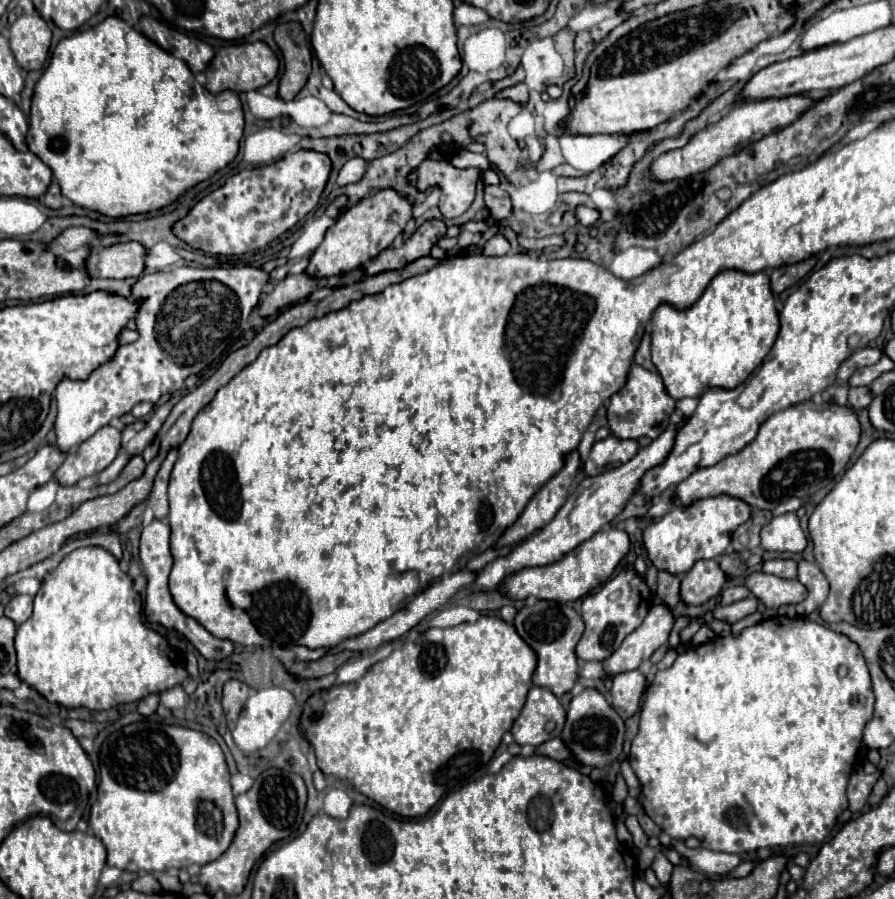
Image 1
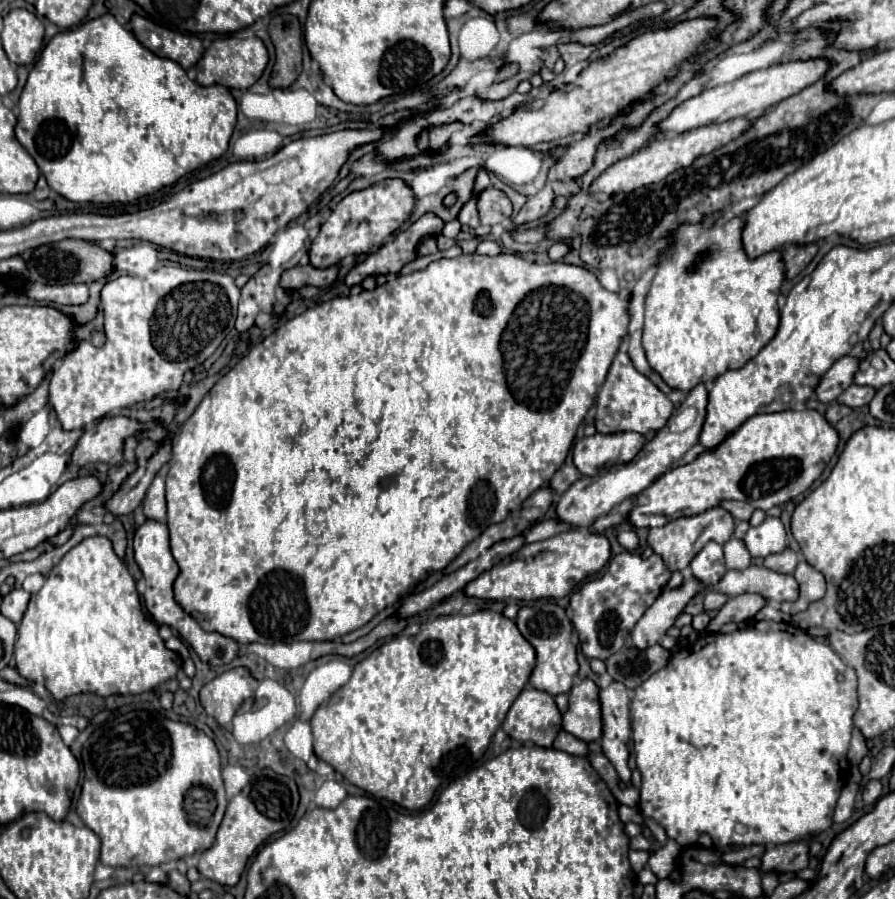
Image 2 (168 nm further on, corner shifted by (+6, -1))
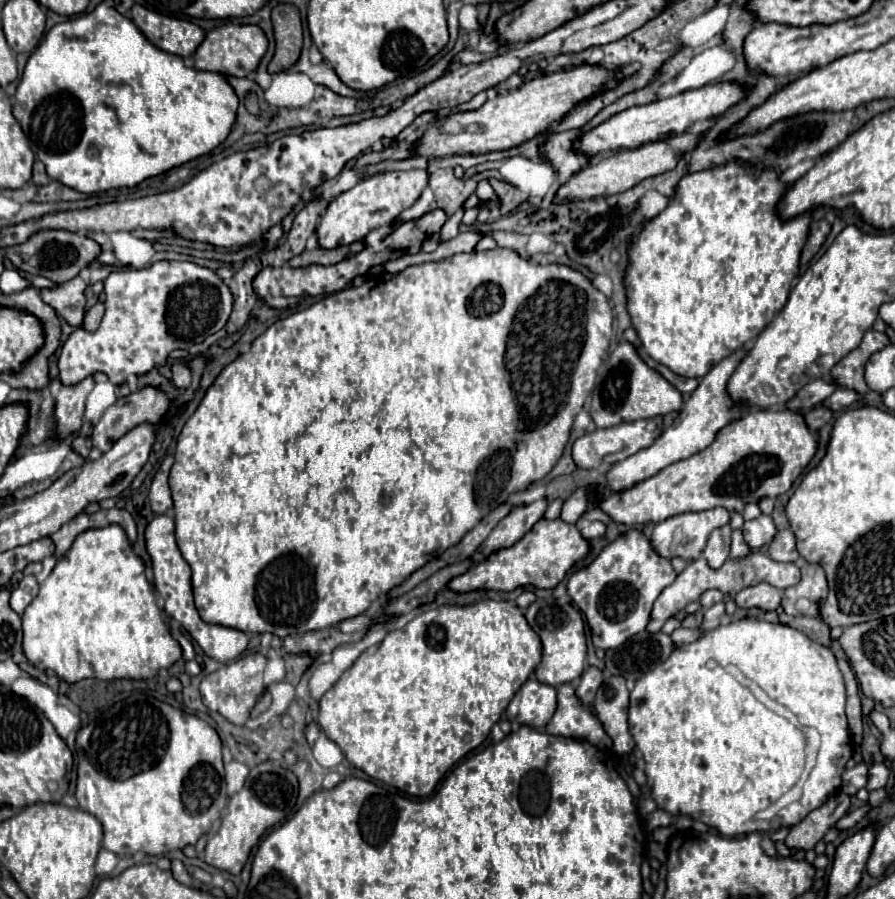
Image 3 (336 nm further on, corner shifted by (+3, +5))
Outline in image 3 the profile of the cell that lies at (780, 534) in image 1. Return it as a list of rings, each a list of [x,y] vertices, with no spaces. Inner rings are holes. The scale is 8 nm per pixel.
[[[759,515],[757,519],[745,521],[743,525],[745,543],[755,551],[769,545],[769,541],[773,541],[775,535],[777,535],[777,525],[769,515]]]

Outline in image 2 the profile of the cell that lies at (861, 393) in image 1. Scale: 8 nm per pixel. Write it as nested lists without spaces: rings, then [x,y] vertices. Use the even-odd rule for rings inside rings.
[[[832,403],[828,409],[826,409],[826,413],[824,413],[824,417],[826,417],[826,421],[828,423],[836,423],[836,421],[840,421],[842,417],[846,417],[848,413],[850,413],[852,409],[848,409],[848,407],[842,407],[842,405],[838,405],[838,403]]]

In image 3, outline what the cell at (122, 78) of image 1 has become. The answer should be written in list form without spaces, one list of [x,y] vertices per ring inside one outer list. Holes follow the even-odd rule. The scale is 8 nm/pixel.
[[[101,3],[91,13],[55,25],[43,37],[25,65],[15,101],[13,115],[21,123],[33,153],[45,163],[47,175],[79,193],[137,187],[149,177],[157,177],[195,157],[211,153],[227,139],[239,105],[233,87],[223,75],[185,67],[181,57],[157,49],[133,21],[107,3]],[[105,87],[109,103],[105,99]],[[137,125],[141,133],[135,133]]]

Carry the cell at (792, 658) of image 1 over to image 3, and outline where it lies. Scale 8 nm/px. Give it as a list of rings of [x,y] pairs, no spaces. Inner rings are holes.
[[[739,619],[735,623],[721,625],[709,633],[703,633],[697,641],[693,641],[689,645],[675,647],[665,663],[657,665],[653,671],[649,671],[645,677],[641,677],[635,683],[633,691],[631,691],[631,705],[629,705],[629,731],[635,740],[636,750],[645,759],[647,785],[649,785],[651,795],[659,809],[667,811],[673,817],[683,815],[683,817],[703,821],[705,825],[709,825],[711,829],[717,829],[725,837],[747,835],[753,831],[775,833],[781,827],[797,825],[813,809],[819,809],[829,799],[829,795],[833,795],[835,791],[841,789],[841,773],[845,771],[847,761],[853,757],[853,741],[851,741],[851,733],[849,733],[849,725],[847,725],[847,717],[845,717],[845,699],[847,699],[847,695],[845,695],[843,675],[841,675],[841,671],[837,667],[837,659],[829,647],[811,641],[805,633],[801,633],[789,625],[769,623],[769,621],[761,621],[761,619]],[[803,725],[815,727],[821,735],[821,745],[819,745],[815,763],[811,767],[807,765],[807,755],[805,755],[805,735],[801,733]],[[799,779],[803,779],[803,797],[799,801],[795,801],[789,807],[785,807],[783,811],[779,811],[771,821],[751,821],[751,817],[757,811],[767,809],[771,803],[775,803],[779,797],[783,797],[791,787],[795,787],[799,783]]]

